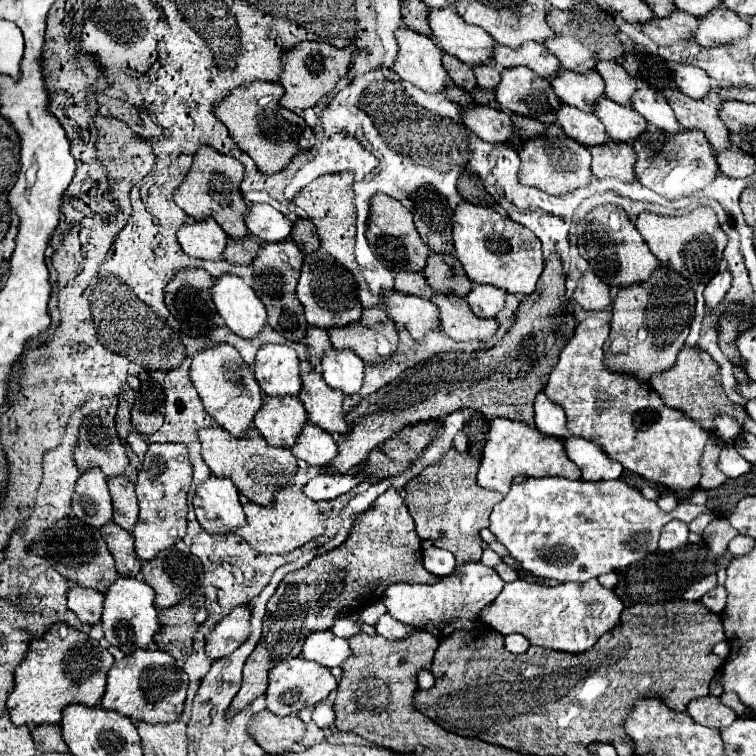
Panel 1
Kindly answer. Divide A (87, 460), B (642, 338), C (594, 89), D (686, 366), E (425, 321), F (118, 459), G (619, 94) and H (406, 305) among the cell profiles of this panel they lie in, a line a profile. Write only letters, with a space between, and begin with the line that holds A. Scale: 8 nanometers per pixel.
A F
B
C
D
E H
G

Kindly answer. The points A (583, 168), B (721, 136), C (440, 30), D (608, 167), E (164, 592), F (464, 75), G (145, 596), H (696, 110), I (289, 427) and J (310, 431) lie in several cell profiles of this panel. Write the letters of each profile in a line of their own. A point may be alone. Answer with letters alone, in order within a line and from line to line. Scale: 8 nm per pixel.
A
B H
C
D
E
F
G
I
J

